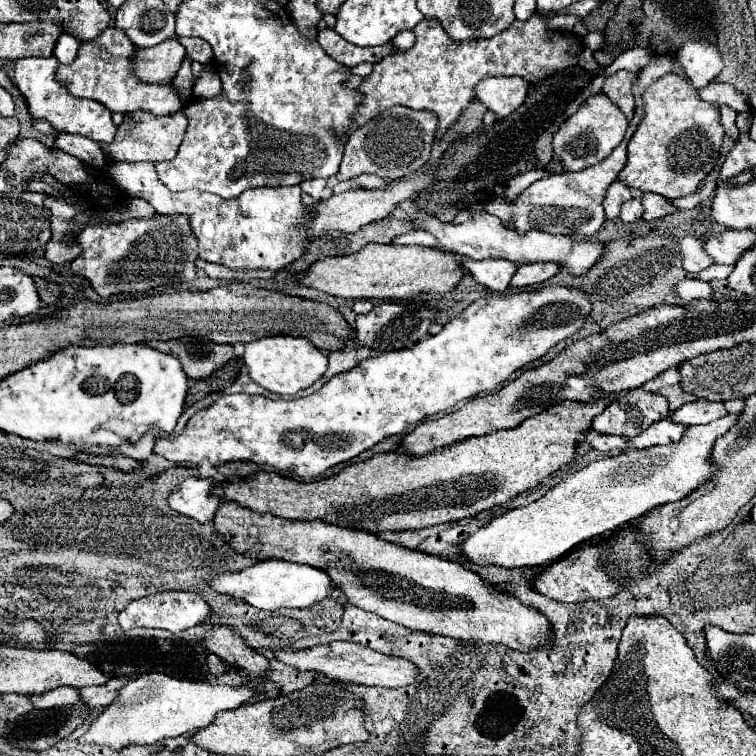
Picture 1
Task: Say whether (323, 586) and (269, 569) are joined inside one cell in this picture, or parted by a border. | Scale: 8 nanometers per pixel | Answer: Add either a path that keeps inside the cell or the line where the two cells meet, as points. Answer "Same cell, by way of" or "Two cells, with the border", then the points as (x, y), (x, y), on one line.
Same cell, by way of (287, 583)

